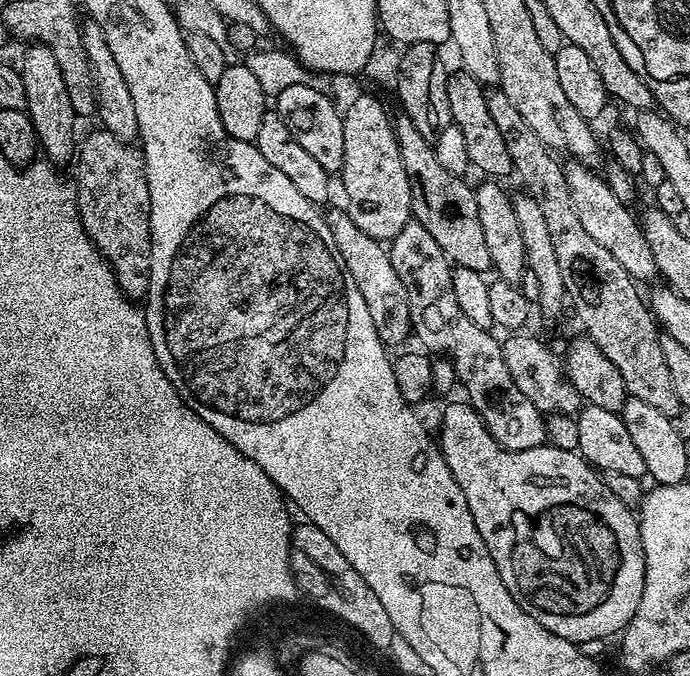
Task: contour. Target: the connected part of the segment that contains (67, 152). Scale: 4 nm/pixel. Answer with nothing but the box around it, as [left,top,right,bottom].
[18,42,78,166]

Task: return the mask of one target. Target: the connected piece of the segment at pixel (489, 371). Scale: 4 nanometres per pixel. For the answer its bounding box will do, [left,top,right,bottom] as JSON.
[387,218,548,450]

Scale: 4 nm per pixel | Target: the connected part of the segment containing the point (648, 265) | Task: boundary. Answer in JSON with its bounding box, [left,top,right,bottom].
[564,162,658,282]

